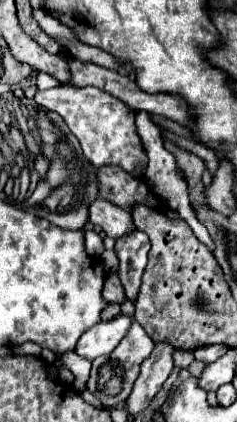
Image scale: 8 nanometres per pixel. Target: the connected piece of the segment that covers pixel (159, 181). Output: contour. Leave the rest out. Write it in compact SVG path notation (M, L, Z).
M138 111L138 115L136 115L136 129L138 129L138 135L140 135L140 139L142 139L142 145L144 145L146 153L148 153L148 167L146 167L146 173L144 173L144 181L148 183L148 187L152 189L152 193L160 195L160 197L168 203L168 207L174 207L174 209L180 213L180 217L192 227L194 235L196 235L210 251L214 251L214 249L216 249L214 241L210 241L210 235L208 235L206 227L196 219L196 213L194 213L194 209L190 207L190 201L188 201L188 197L186 197L186 181L176 175L178 165L176 165L176 161L174 161L174 155L168 153L168 151L164 149L164 145L162 145L160 127L150 121L150 115L148 115L146 111Z

